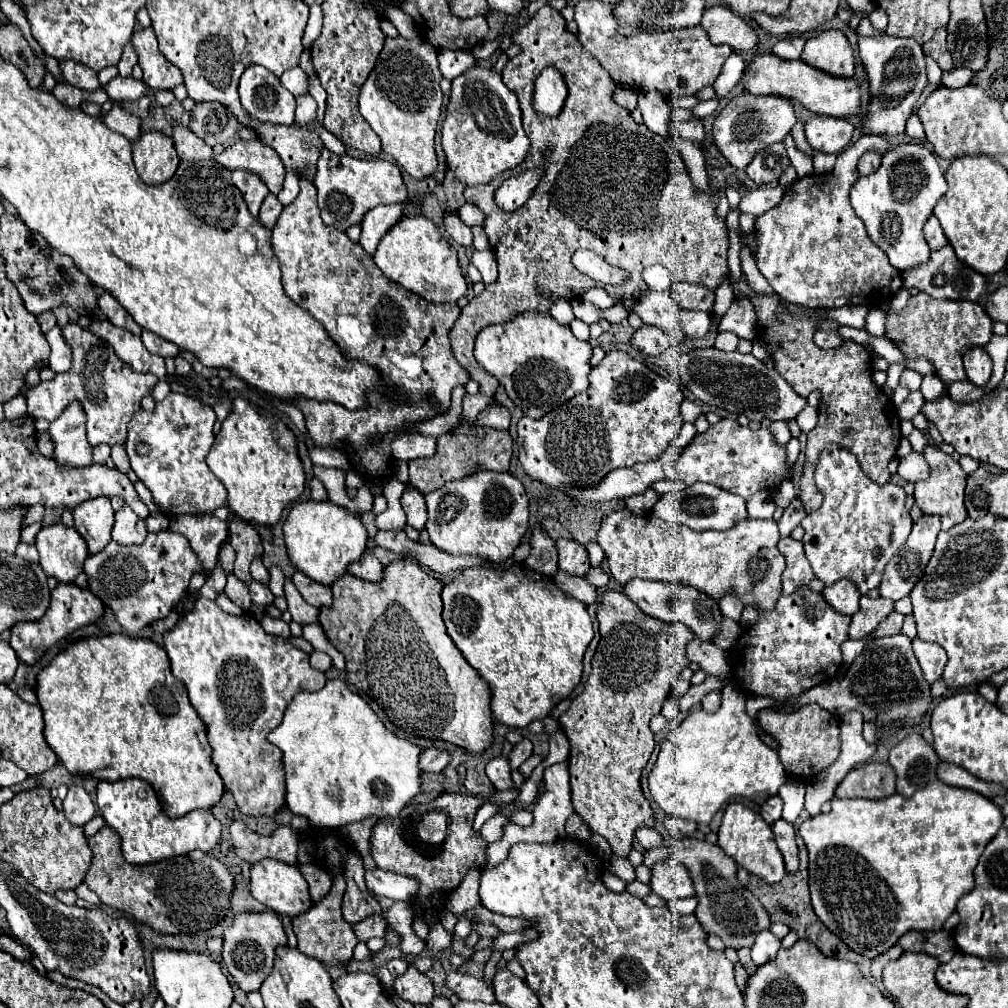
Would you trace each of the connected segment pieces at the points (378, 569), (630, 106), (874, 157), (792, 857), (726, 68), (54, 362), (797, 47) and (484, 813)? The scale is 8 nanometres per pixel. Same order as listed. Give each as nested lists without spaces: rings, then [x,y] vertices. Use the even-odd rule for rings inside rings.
[[[365,553],[363,559],[359,563],[353,563],[349,567],[349,573],[363,579],[363,581],[373,581],[373,583],[379,583],[383,579],[383,565],[379,563],[377,557]]]
[[[617,85],[615,87],[615,93],[613,93],[613,101],[627,109],[627,111],[633,111],[637,107],[637,91],[631,89],[631,87],[623,87],[623,85]]]
[[[869,151],[869,153],[861,155],[861,159],[859,159],[859,163],[857,163],[857,171],[859,171],[859,175],[863,177],[863,175],[869,175],[869,173],[877,171],[879,165],[881,165],[879,153],[871,153],[871,151]]]
[[[783,819],[775,821],[771,827],[775,827],[775,841],[779,845],[779,851],[783,853],[785,871],[789,875],[797,875],[799,857],[797,857],[797,843],[795,843],[795,827]]]
[[[733,53],[727,63],[723,65],[723,71],[719,75],[719,79],[713,83],[713,89],[715,89],[715,97],[717,99],[725,99],[729,95],[729,91],[737,85],[737,81],[741,79],[743,71],[745,71],[745,61],[741,55]]]
[[[53,327],[47,332],[47,343],[51,347],[51,355],[49,355],[49,367],[57,373],[67,371],[67,367],[71,367],[71,347],[67,347],[67,343],[63,343],[63,337],[59,335],[59,327]]]
[[[791,37],[791,39],[781,39],[775,43],[773,47],[773,53],[785,61],[793,61],[793,59],[799,59],[801,51],[803,51],[803,45],[805,45],[805,39],[803,37]]]
[[[495,803],[483,805],[483,807],[477,811],[477,817],[475,817],[475,821],[473,821],[473,829],[479,829],[487,819],[491,819],[491,817],[495,817],[495,815],[501,812],[502,807]]]

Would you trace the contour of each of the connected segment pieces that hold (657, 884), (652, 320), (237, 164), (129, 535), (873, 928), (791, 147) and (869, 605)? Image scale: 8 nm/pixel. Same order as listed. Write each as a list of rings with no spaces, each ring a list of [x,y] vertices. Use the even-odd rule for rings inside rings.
[[[665,859],[665,861],[653,865],[651,891],[657,893],[665,901],[695,895],[693,881],[691,881],[687,869],[675,859]]]
[[[651,291],[631,311],[647,325],[663,327],[669,333],[679,329],[679,309],[671,303],[671,291]]]
[[[237,139],[221,155],[215,155],[215,161],[231,171],[245,169],[245,171],[257,173],[273,195],[277,195],[283,187],[285,167],[283,167],[281,157],[271,147],[259,141]]]
[[[123,505],[115,513],[115,525],[113,525],[113,539],[123,545],[139,545],[147,537],[147,527],[141,517],[133,513],[129,505]]]
[[[939,779],[931,781],[929,785],[925,785],[923,789],[915,791],[913,797],[903,797],[899,793],[887,797],[887,799],[839,799],[833,797],[831,799],[831,811],[829,813],[819,813],[811,819],[807,819],[805,823],[801,823],[799,827],[799,835],[803,837],[807,849],[809,849],[809,889],[811,889],[811,901],[813,901],[813,909],[815,915],[825,923],[825,927],[835,933],[849,949],[853,949],[855,953],[875,959],[877,955],[889,951],[899,939],[901,935],[905,935],[907,931],[939,931],[943,927],[943,923],[947,921],[947,917],[955,911],[959,897],[963,897],[975,883],[973,883],[973,871],[975,865],[985,849],[985,845],[997,835],[999,827],[1003,823],[1003,815],[1001,809],[991,803],[989,799],[985,799],[983,795],[971,791],[971,789],[961,789],[961,787],[951,787]]]
[[[789,133],[785,139],[783,139],[783,145],[785,145],[787,155],[789,155],[789,159],[791,159],[793,167],[797,169],[797,175],[799,175],[799,177],[813,173],[813,161],[811,161],[807,155],[803,155],[801,151],[797,151],[797,149],[795,149],[795,143],[793,143],[791,133]]]
[[[867,595],[861,597],[861,609],[853,615],[849,637],[863,639],[875,631],[875,627],[893,611],[893,603],[889,599],[869,599]]]

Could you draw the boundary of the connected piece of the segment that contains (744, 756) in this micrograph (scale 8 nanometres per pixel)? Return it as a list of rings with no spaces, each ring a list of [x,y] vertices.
[[[727,683],[721,689],[719,711],[707,713],[699,709],[689,713],[661,743],[661,749],[656,743],[640,780],[644,796],[655,812],[654,828],[664,837],[664,845],[668,847],[675,839],[666,836],[665,813],[671,817],[691,819],[695,823],[711,823],[713,815],[727,803],[727,799],[745,797],[761,805],[769,797],[777,795],[785,781],[787,775],[777,751],[759,739],[753,717],[745,713],[745,695],[735,687],[735,683]]]

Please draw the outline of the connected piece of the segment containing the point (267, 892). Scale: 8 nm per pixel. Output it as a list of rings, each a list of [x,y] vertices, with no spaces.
[[[263,859],[251,865],[251,893],[259,903],[263,903],[267,909],[273,909],[279,915],[297,917],[313,907],[313,901],[309,897],[309,885],[301,875],[299,867],[277,859]]]

